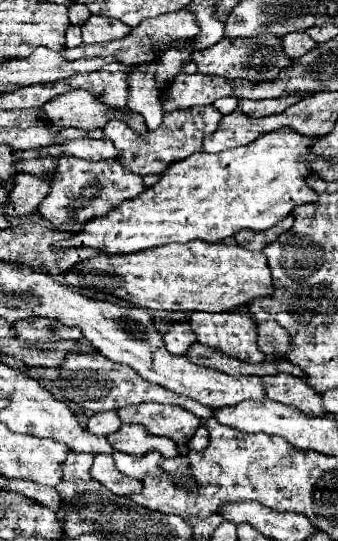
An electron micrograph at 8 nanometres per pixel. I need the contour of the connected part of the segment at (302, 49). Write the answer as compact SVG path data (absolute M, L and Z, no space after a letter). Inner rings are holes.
M293 32L289 36L283 36L281 44L283 44L283 52L287 56L291 56L291 60L307 54L311 48L317 46L305 32Z

